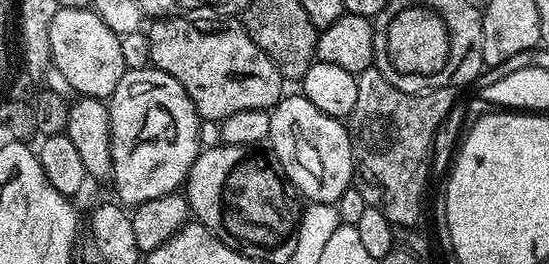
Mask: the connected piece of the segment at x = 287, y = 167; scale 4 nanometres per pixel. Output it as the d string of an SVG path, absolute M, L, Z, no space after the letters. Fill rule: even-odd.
M300 94L282 95L269 116L267 144L271 155L279 158L285 177L306 201L314 204L336 204L337 199L355 180L353 147L349 141L348 127L338 117L323 114L319 106L311 106L308 98Z

